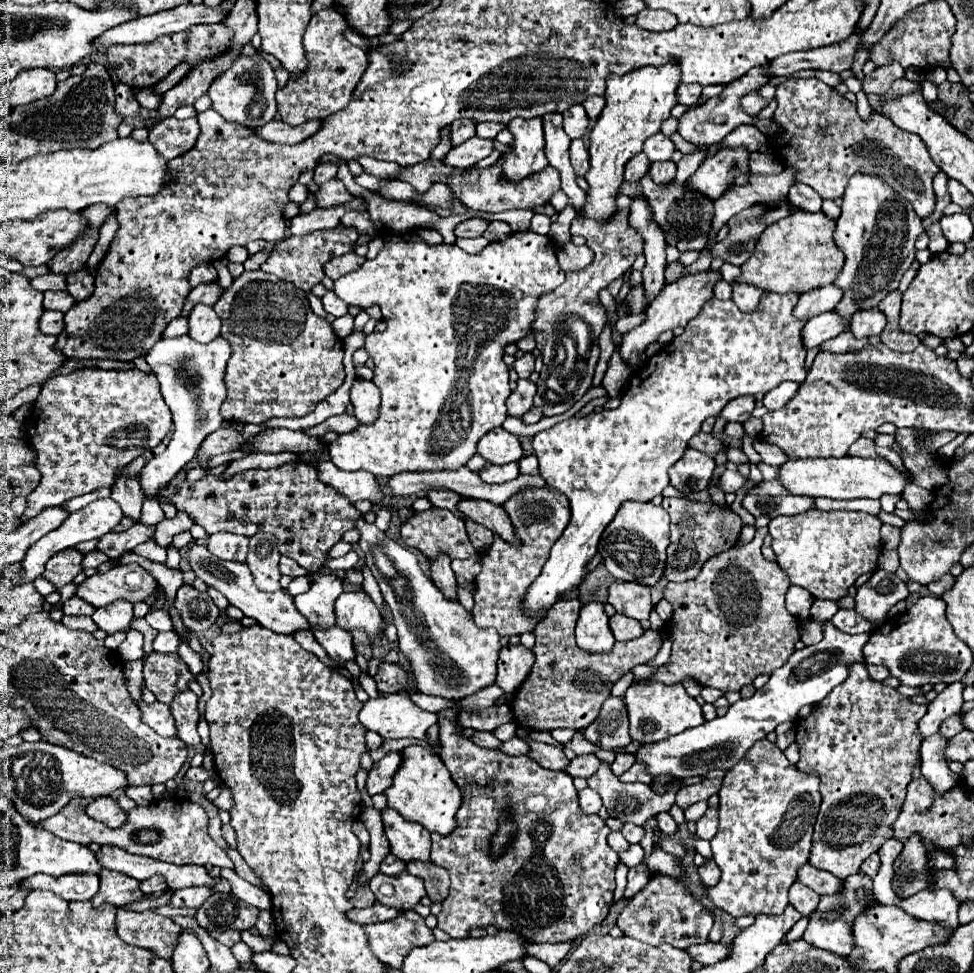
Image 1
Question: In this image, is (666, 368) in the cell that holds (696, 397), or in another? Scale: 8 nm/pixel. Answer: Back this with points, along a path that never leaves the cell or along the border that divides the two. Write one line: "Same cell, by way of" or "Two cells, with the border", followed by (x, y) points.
Same cell, by way of (682, 386)

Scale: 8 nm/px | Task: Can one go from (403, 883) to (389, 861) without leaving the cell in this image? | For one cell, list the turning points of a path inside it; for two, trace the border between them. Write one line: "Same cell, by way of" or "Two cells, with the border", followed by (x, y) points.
Two cells, with the border (379, 873), (388, 876), (397, 876), (398, 874), (404, 873), (406, 871)

